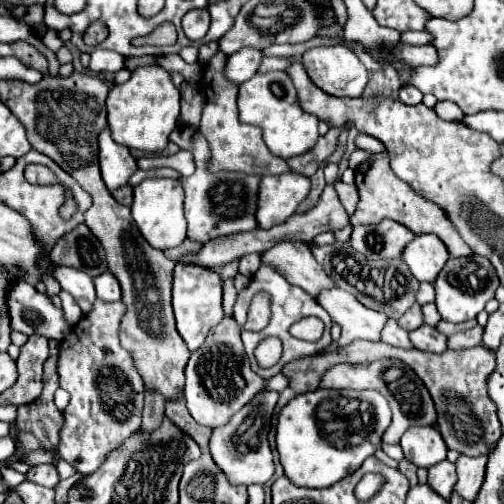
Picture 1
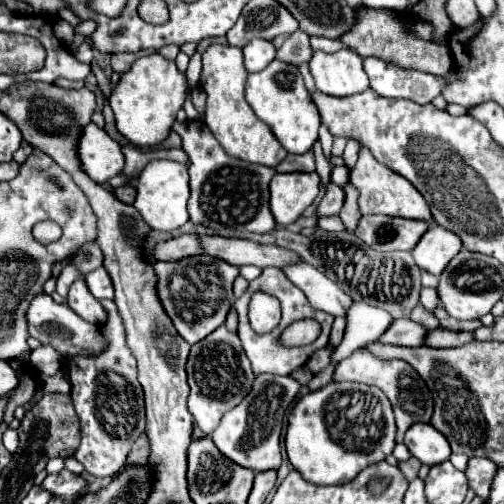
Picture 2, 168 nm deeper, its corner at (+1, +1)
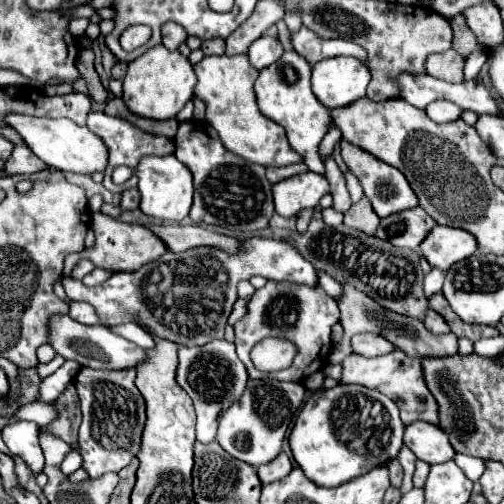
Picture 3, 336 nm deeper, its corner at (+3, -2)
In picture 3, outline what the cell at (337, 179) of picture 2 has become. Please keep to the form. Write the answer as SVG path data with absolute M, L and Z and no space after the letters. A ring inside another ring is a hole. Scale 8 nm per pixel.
M288 51L280 57L280 61L272 63L268 69L262 69L256 83L256 103L264 117L272 119L280 127L284 127L290 147L304 157L304 163L314 173L324 175L324 163L318 159L318 143L326 135L326 125L330 123L330 111L316 99L310 89L310 63L294 51Z

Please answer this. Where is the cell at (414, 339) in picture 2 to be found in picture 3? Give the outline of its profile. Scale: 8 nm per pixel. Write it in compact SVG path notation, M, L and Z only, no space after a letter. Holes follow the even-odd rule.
M360 333L352 337L352 349L364 357L380 357L392 353L396 345L392 345L386 337L380 337L380 333Z

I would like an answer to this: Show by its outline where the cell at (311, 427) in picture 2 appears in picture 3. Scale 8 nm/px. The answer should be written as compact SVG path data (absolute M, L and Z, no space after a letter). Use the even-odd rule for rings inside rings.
M342 385L320 389L302 405L290 433L290 449L310 481L320 487L338 487L374 467L390 463L402 447L404 425L396 403L376 389Z

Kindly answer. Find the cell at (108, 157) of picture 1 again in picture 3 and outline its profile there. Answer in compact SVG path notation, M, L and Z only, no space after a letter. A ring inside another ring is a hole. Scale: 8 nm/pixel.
M8 115L6 123L24 137L24 143L48 167L80 175L92 175L96 171L104 171L108 165L108 149L104 141L100 141L100 137L96 137L86 125L78 125L72 119L38 119L24 115Z

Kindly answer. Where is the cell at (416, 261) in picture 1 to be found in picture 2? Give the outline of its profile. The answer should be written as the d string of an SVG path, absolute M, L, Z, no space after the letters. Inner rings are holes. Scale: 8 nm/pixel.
M442 226L428 228L420 242L414 246L412 256L422 270L428 270L434 276L440 276L446 264L462 250L462 240L452 230Z

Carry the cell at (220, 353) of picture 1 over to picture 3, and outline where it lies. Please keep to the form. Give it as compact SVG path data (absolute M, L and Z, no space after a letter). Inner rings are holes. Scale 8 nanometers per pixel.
M216 339L202 347L180 347L178 355L180 355L180 363L178 363L176 381L190 395L194 403L194 411L198 417L196 439L202 443L210 443L216 437L220 413L226 411L232 403L236 403L246 389L246 381L248 381L246 367L238 359L234 343L226 339Z

